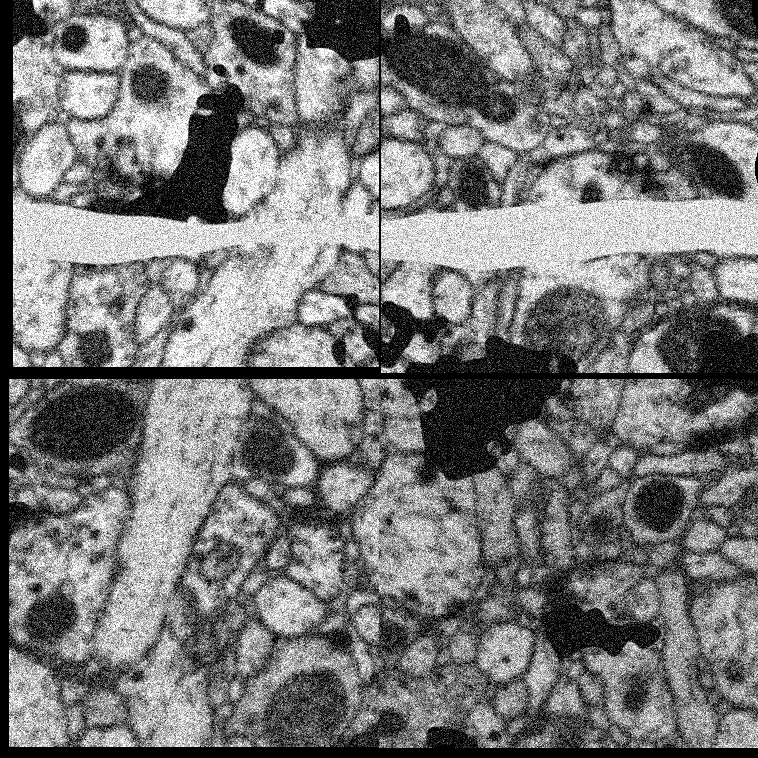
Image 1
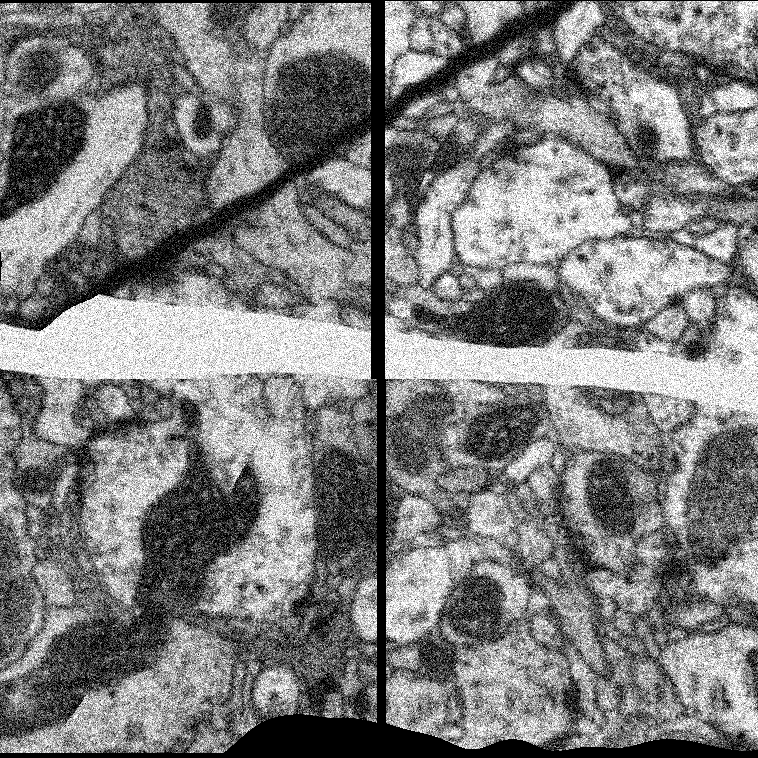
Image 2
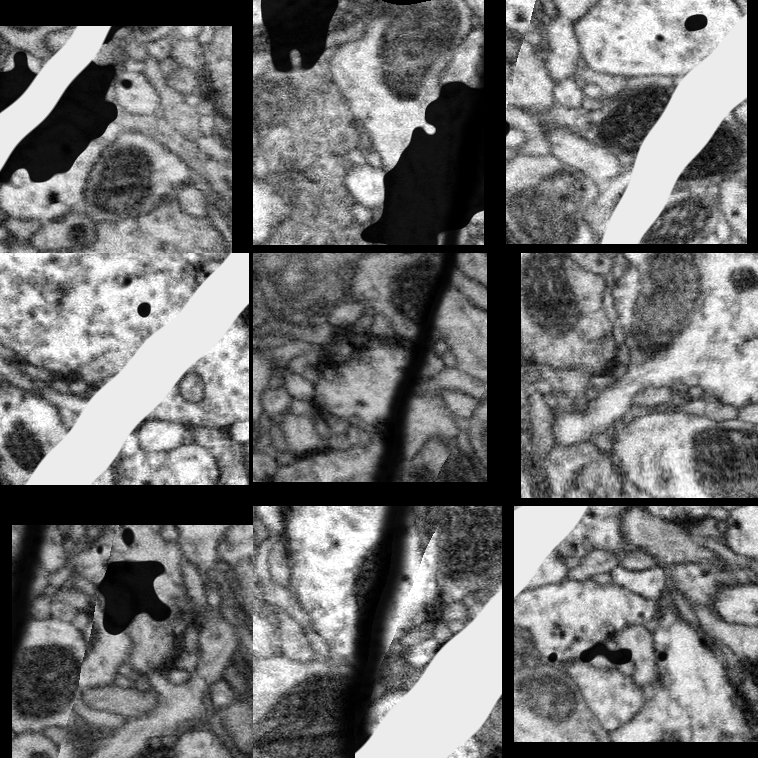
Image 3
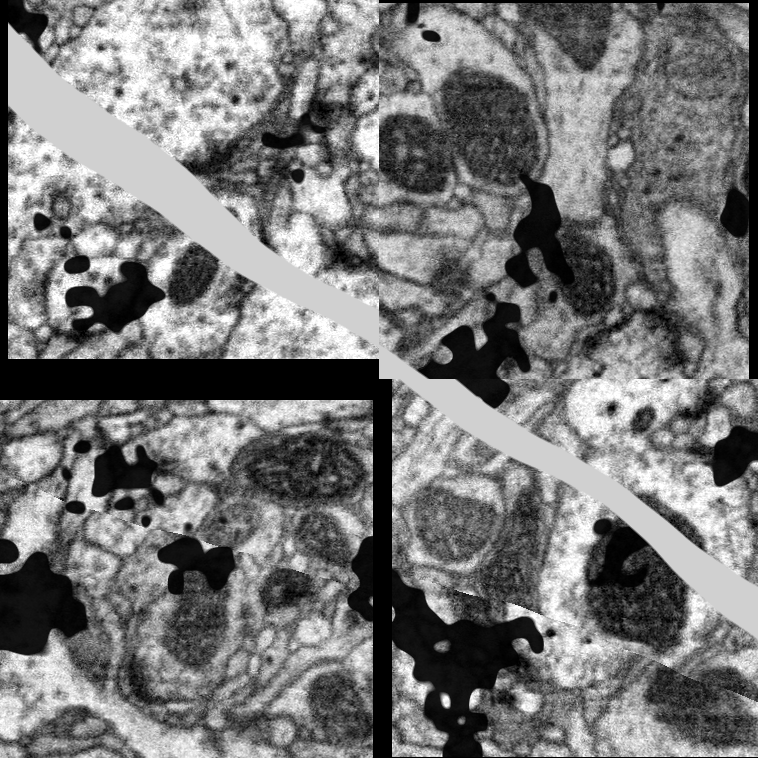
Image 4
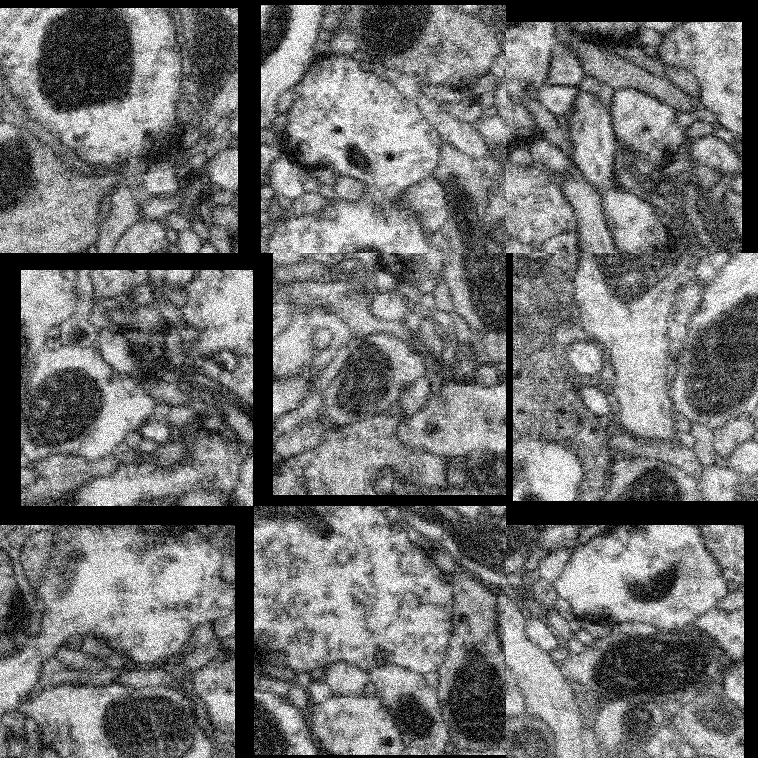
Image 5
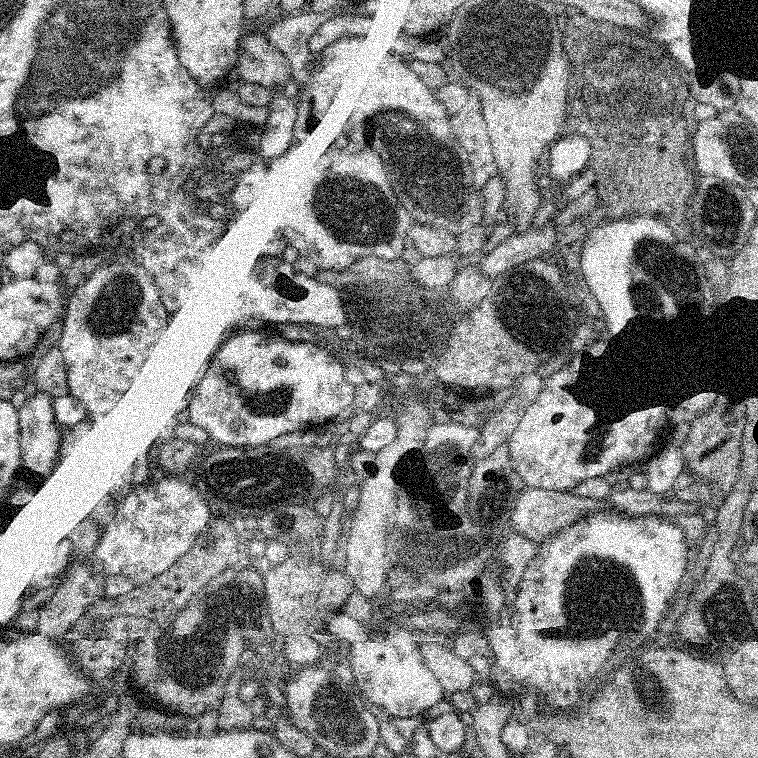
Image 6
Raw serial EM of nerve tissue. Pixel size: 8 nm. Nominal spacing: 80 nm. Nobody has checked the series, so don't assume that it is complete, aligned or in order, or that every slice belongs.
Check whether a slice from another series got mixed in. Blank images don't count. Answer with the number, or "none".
1

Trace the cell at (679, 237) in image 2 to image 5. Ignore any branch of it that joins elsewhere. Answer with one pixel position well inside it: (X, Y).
(559, 99)

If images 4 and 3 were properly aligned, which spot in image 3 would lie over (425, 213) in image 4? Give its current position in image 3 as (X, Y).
(37, 742)

